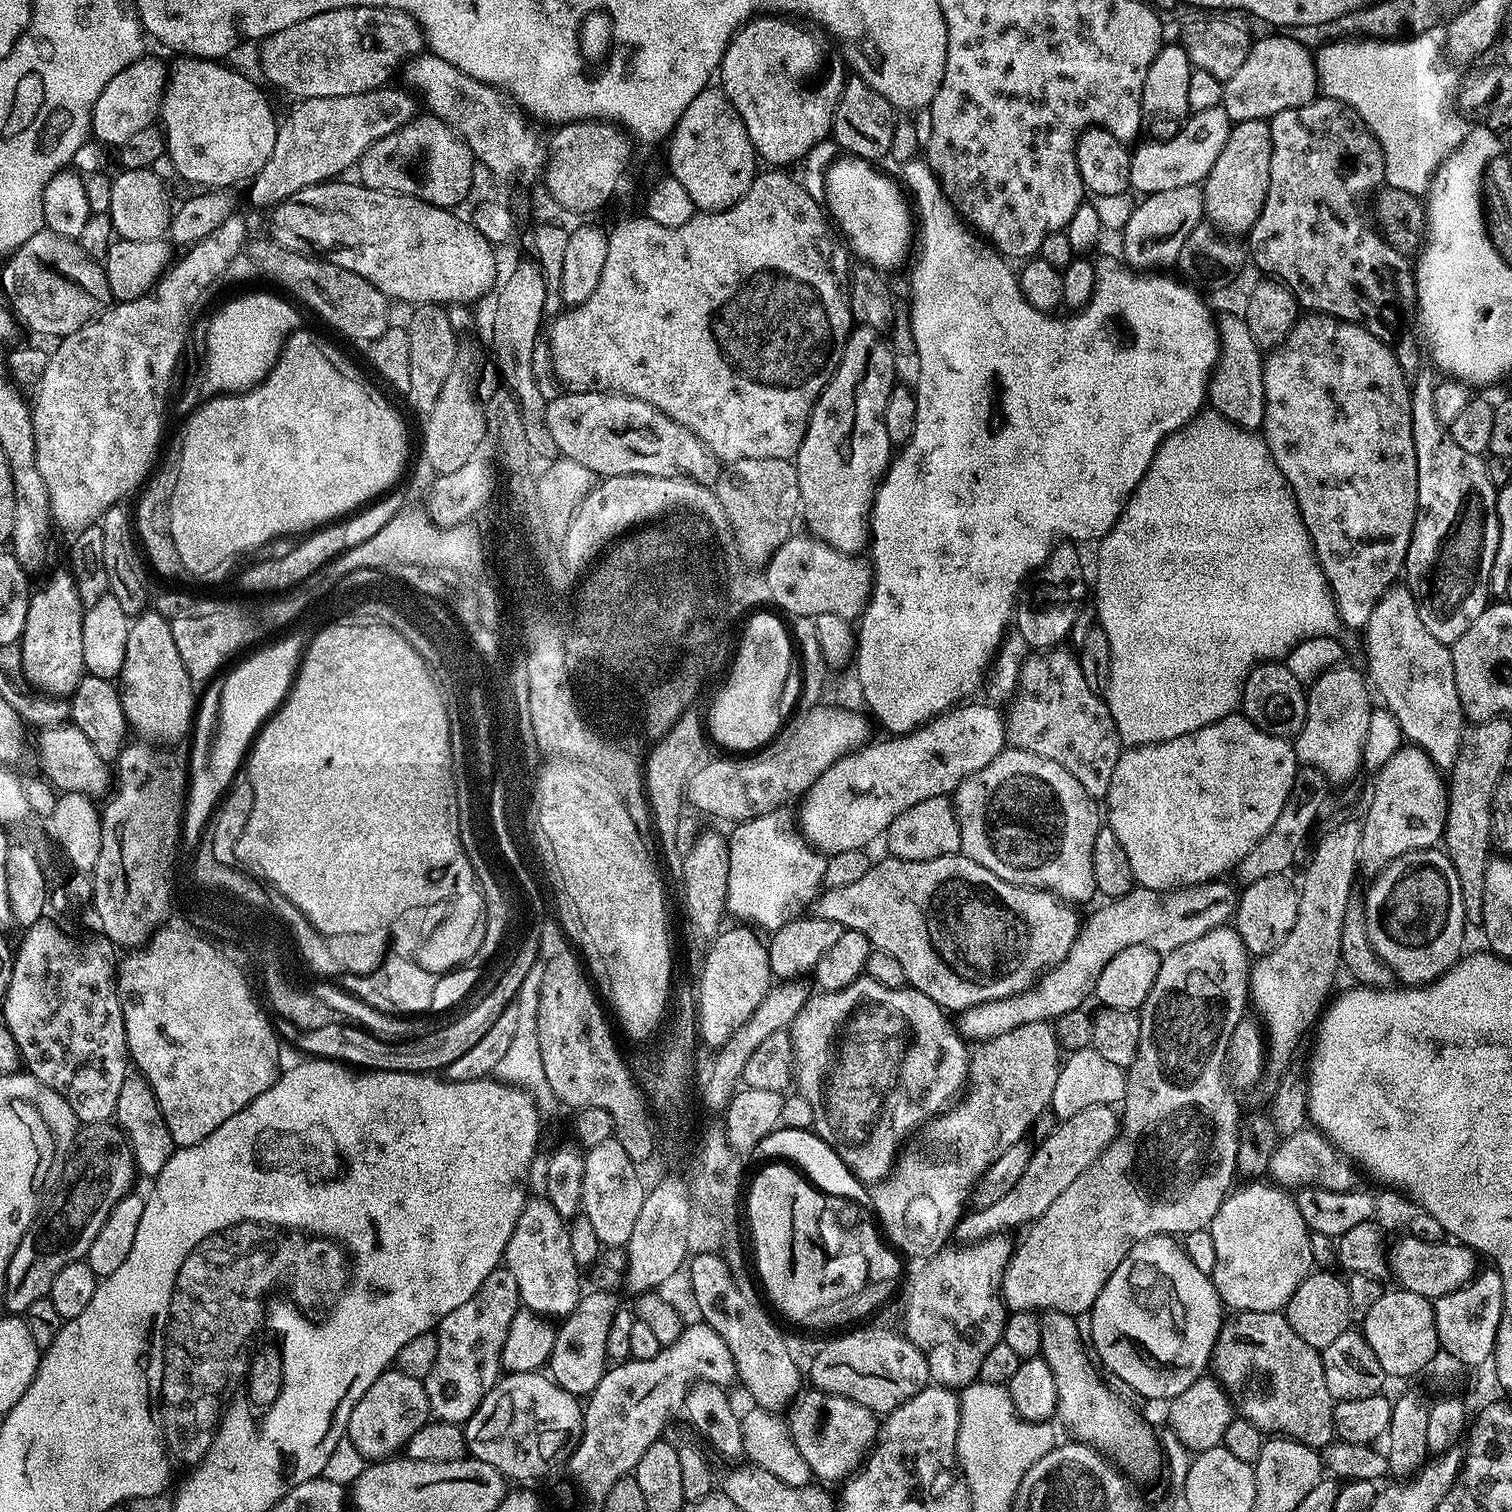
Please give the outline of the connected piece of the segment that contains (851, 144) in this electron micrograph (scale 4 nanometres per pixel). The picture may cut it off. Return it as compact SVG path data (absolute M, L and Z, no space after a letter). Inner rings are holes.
M852 74L844 81L844 89L840 92L840 101L832 115L831 139L841 149L844 148L849 157L880 162L888 156L890 146L894 142L894 126L896 125L897 109L878 90L874 90L861 76Z

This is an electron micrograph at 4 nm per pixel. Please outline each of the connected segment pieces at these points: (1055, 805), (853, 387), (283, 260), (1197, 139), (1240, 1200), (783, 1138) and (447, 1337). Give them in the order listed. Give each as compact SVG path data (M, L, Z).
M1005 747L990 766L976 772L973 776L968 776L960 783L960 787L954 793L954 803L956 817L960 820L960 852L970 857L974 862L986 866L986 870L998 874L998 878L1008 880L1011 884L1022 884L1025 888L1047 890L1065 902L1077 902L1076 900L1086 900L1090 896L1097 895L1092 854L1094 852L1094 838L1098 838L1098 830L1102 827L1102 808L1101 805L1100 808L1096 805L1099 803L1093 796L1086 794L1084 784L1078 782L1078 778L1074 778L1074 774L1062 770L1062 766L1058 766L1058 762L1050 762L1050 758L1042 758L1038 754L1024 752L1020 748Z
M856 326L848 337L840 365L821 392L808 419L808 429L802 438L802 446L796 452L794 463L798 474L802 520L808 523L812 536L845 554L856 554L870 540L872 499L877 487L888 470L894 456L894 442L886 434L884 411L892 389L897 383L898 361L892 355L887 339L874 328Z
M249 239L246 244L246 256L252 259L252 264L256 268L261 268L263 274L276 285L292 292L300 301L310 306L316 313L320 314L332 327L340 333L348 336L351 332L366 332L363 334L363 343L371 343L373 339L380 338L390 327L388 321L389 299L373 286L361 275L354 274L346 268L340 268L337 262L324 258L311 260L308 256L303 256L300 252L291 252L288 248L283 248L280 244L271 244L268 240Z
M1222 106L1189 115L1169 140L1153 139L1152 144L1144 144L1131 153L1131 187L1137 188L1140 194L1149 194L1199 185L1210 174L1214 162L1218 162L1218 154L1222 154L1226 146L1229 131L1230 121Z
M1275 1183L1244 1184L1225 1197L1210 1231L1214 1238L1214 1270L1210 1274L1220 1303L1225 1309L1236 1312L1278 1312L1288 1303L1288 1299L1298 1290L1304 1277L1313 1271L1311 1238L1302 1214L1298 1214L1295 1199L1283 1187Z
M781 1126L766 1138L762 1138L762 1142L758 1142L755 1155L787 1158L809 1181L814 1182L819 1191L830 1196L841 1197L845 1201L853 1200L858 1207L866 1210L872 1208L872 1192L851 1172L847 1164L842 1162L839 1154L821 1136L816 1135L815 1131L794 1130Z
M501 1266L488 1275L486 1282L458 1310L450 1310L436 1325L438 1358L434 1358L434 1370L423 1380L428 1406L435 1419L463 1425L473 1416L480 1401L502 1375L502 1346L510 1322L514 1322L514 1314L521 1308L518 1282L507 1266Z

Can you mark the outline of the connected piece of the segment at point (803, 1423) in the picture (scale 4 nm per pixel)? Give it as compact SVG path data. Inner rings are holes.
M801 1390L791 1401L792 1409L786 1412L788 1429L817 1481L843 1481L857 1469L864 1453L873 1443L878 1431L877 1417L869 1408L844 1396L835 1396L823 1390L811 1391Z

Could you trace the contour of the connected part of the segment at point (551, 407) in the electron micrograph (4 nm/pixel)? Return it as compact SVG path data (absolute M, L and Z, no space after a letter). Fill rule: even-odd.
M569 391L567 395L551 397L545 416L560 456L582 462L600 478L634 474L691 477L698 484L704 481L700 468L668 464L668 460L696 460L698 438L653 404L611 392Z

